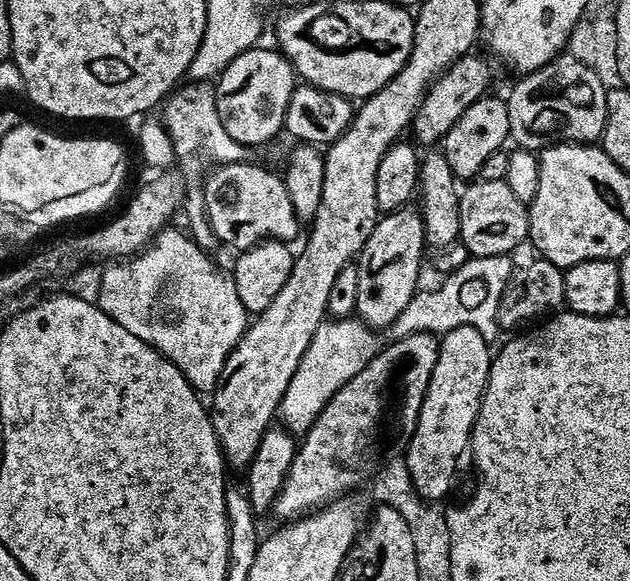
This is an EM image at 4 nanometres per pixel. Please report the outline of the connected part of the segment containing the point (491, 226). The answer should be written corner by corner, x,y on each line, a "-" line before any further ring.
473,181
468,184
469,188
464,188
462,197
461,197
461,243
463,247
466,247
470,252
468,253
472,258
489,258
489,257
499,257
500,255
510,255
514,254
514,250
521,242
526,242
529,239
529,207
527,206
526,200
525,203
523,200
517,196
517,191
512,187
512,182
509,181
493,181
493,189
487,189
485,184
485,189
481,189
481,181

